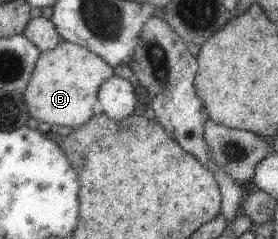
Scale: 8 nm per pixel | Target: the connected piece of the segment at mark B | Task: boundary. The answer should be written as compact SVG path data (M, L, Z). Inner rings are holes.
M62 40L56 48L39 54L34 76L22 93L30 116L51 125L70 126L76 129L94 117L94 106L99 99L99 90L103 82L112 75L114 70L100 55L71 40Z

